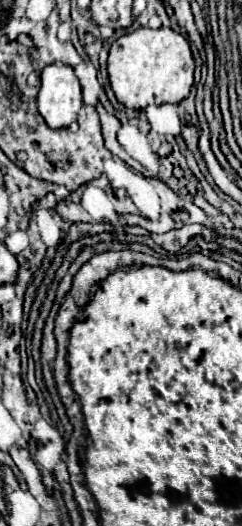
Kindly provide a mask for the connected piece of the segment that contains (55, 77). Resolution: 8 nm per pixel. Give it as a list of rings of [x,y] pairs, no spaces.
[[[52,63],[42,69],[38,111],[52,129],[68,127],[82,109],[82,89],[70,65]]]

